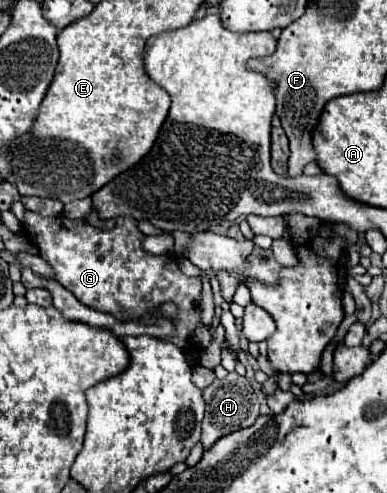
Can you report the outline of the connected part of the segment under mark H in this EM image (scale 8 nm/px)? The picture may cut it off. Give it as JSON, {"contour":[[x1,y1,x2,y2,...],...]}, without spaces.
{"contour":[[230,372,224,380,216,378,210,386,202,390,202,394,206,400,206,414,202,420,202,438,200,438,204,450,210,450,212,444,222,436,252,426,254,420,260,416,260,404,250,380,236,372]]}

